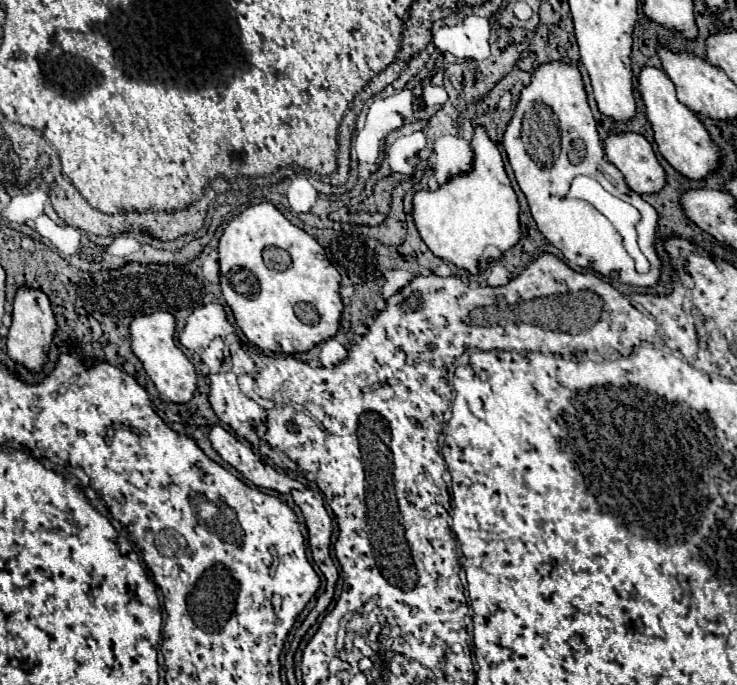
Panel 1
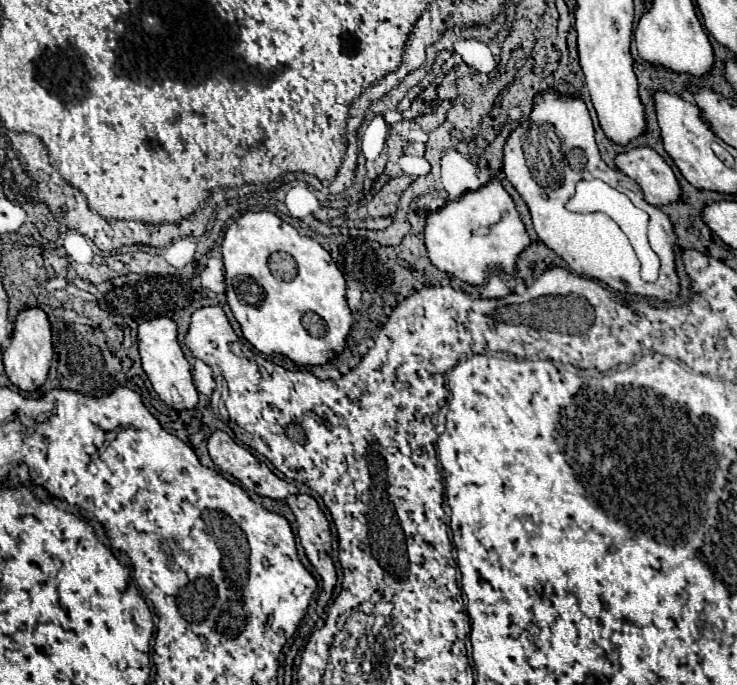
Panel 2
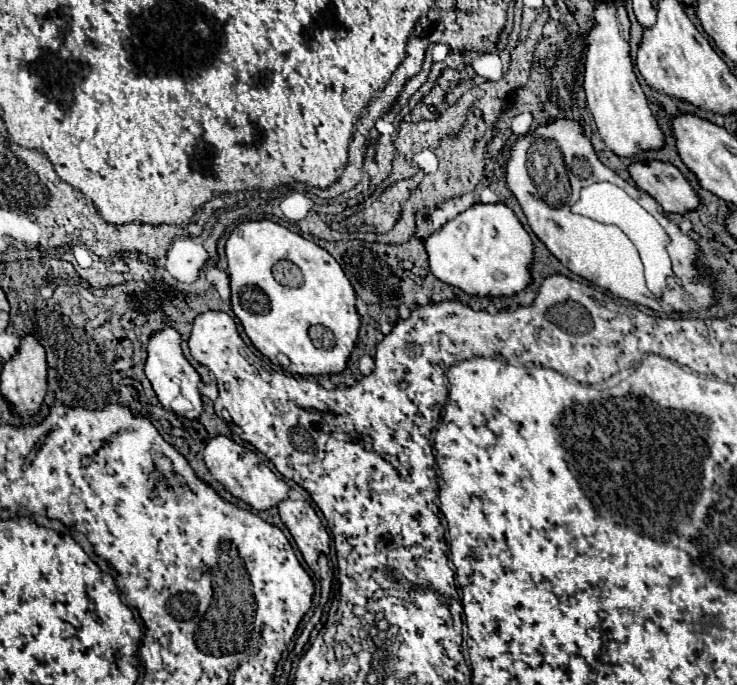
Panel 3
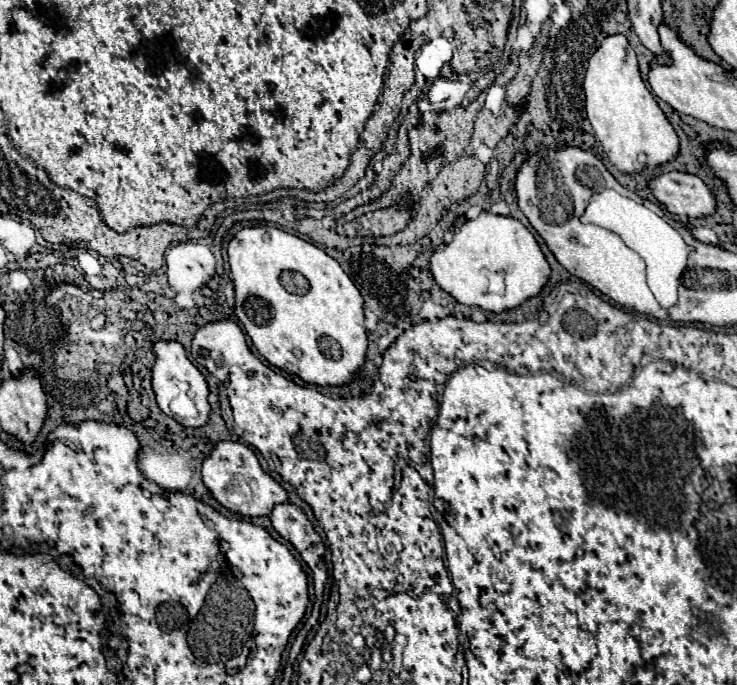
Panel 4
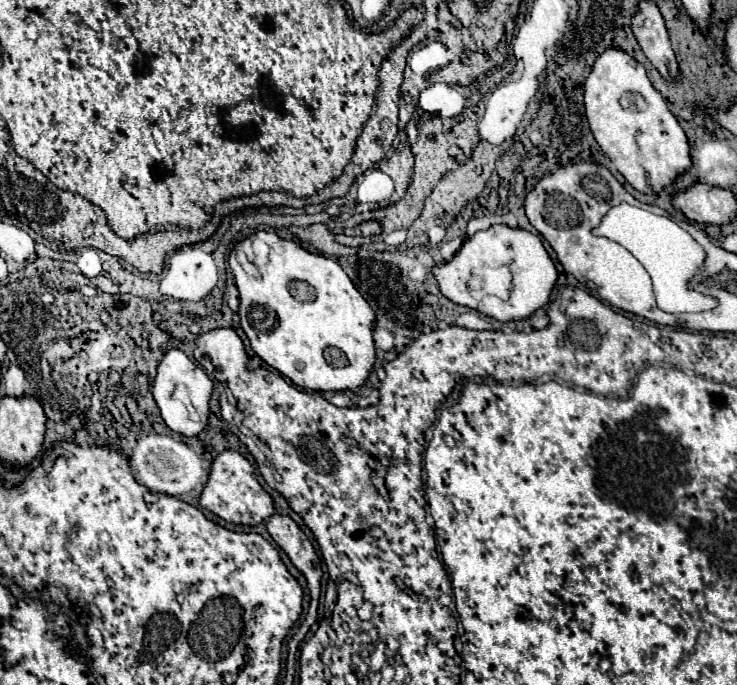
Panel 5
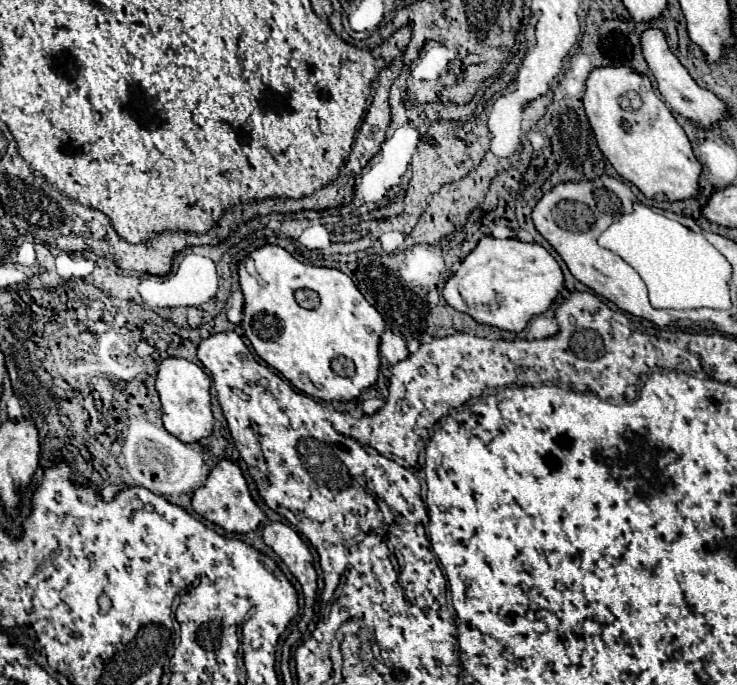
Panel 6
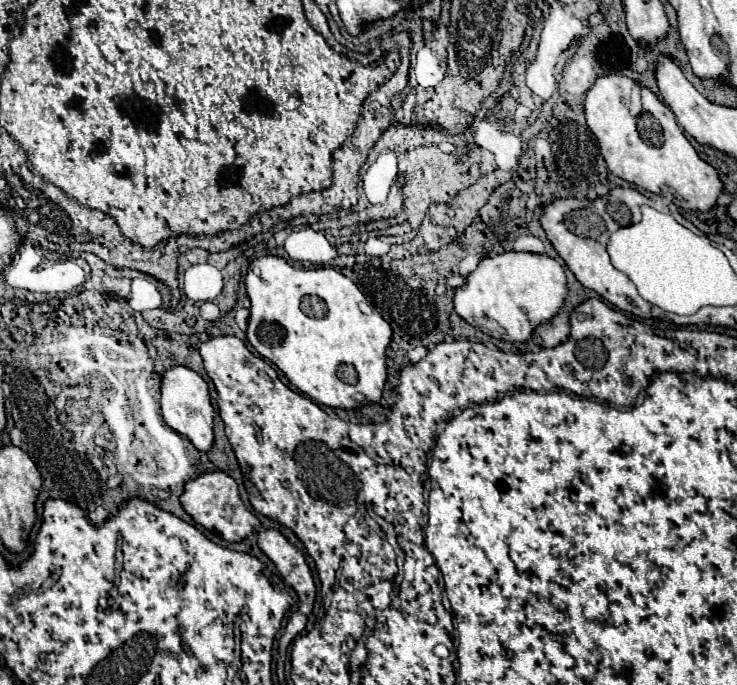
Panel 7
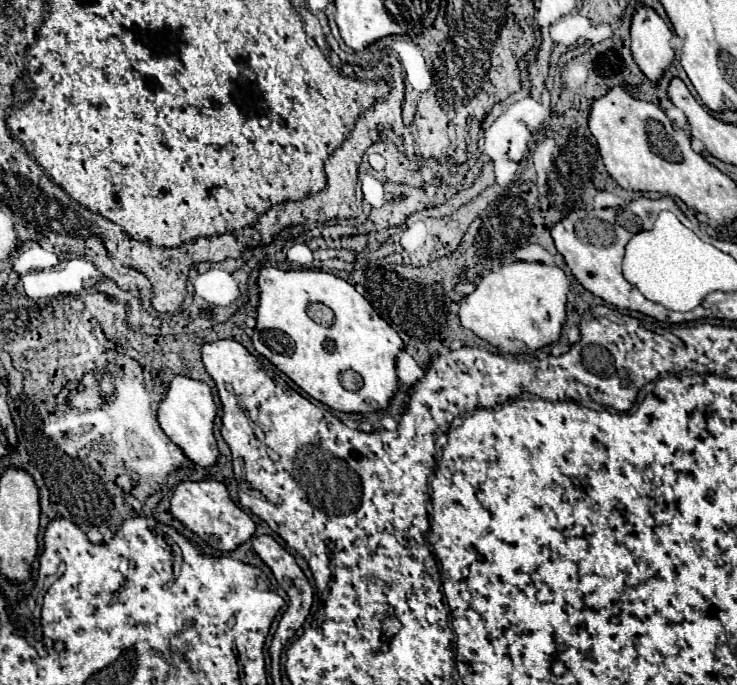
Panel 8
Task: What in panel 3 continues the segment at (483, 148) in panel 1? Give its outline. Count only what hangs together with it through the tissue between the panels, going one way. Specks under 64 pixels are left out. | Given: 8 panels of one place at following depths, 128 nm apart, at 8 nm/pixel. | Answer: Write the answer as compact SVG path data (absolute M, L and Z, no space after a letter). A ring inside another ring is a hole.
M474 204L466 212L458 214L452 222L444 224L442 230L434 232L426 240L426 252L430 256L430 270L432 274L450 284L460 288L470 296L490 296L490 298L506 298L516 296L532 282L532 262L534 262L534 244L530 234L524 230L516 214L506 204Z

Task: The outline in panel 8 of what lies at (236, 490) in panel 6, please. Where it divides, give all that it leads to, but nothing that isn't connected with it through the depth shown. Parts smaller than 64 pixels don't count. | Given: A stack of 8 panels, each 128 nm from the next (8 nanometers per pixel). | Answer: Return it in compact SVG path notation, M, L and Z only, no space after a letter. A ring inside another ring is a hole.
M216 480L180 482L178 488L174 490L172 500L170 500L170 512L190 532L194 532L198 538L202 538L212 548L222 550L222 552L234 550L236 546L246 542L256 530L252 518L232 502L226 486L222 482L216 482Z

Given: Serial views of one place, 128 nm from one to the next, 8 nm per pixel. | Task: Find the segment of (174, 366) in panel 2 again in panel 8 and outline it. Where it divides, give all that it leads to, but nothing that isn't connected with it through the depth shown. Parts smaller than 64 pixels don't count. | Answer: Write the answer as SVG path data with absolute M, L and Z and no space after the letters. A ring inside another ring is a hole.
M176 376L170 382L166 400L160 402L158 408L158 422L166 436L190 458L194 464L208 468L218 458L218 444L214 438L214 418L216 418L216 404L212 398L210 386L204 382L192 380L188 376Z

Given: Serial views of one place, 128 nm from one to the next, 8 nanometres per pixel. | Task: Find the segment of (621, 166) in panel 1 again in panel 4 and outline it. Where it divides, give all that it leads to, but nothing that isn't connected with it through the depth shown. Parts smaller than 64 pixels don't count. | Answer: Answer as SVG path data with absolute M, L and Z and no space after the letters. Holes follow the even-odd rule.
M666 172L650 180L650 190L668 212L686 218L704 218L716 212L716 198L694 174Z

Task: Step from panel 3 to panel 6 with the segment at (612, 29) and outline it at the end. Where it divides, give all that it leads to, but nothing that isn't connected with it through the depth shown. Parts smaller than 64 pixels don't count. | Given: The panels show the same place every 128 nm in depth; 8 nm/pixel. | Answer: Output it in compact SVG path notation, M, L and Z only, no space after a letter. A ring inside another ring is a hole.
M628 66L596 68L586 80L582 102L600 152L646 198L676 202L700 196L702 166L692 152L686 132L654 94L648 76Z

